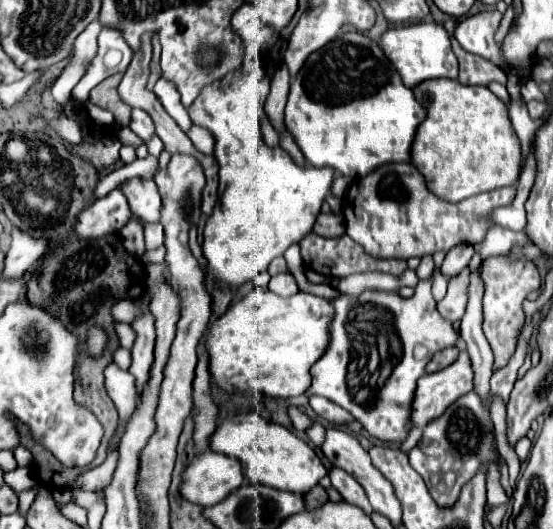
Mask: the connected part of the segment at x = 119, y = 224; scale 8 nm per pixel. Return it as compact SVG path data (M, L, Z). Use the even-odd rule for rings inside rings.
M113 189L107 197L93 201L77 215L73 233L81 239L99 239L109 233L119 233L131 215L121 189Z

